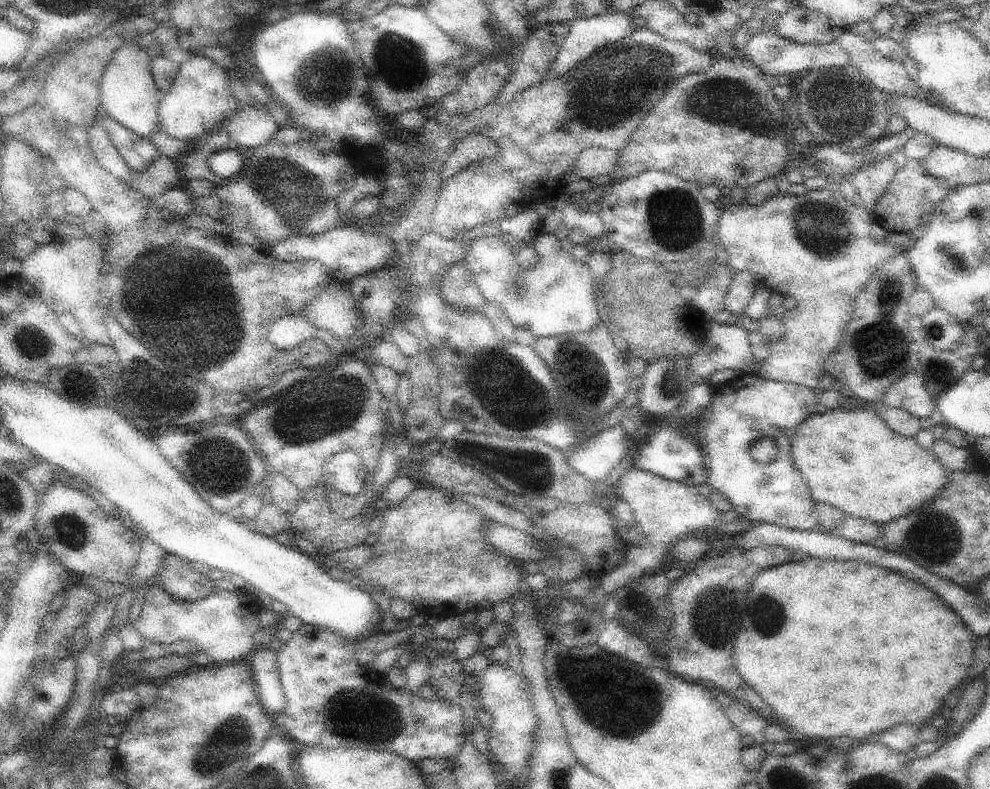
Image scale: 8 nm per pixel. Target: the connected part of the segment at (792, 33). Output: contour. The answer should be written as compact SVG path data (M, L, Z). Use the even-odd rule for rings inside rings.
M791 4L787 14L779 16L775 32L781 38L787 38L795 44L809 44L809 46L825 46L837 40L835 30L829 24L827 16L823 16L821 12L813 12L803 4Z

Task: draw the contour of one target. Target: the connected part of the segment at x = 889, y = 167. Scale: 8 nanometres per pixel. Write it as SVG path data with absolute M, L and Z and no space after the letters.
M885 156L871 168L861 168L853 174L851 184L855 186L855 192L863 200L863 208L873 214L875 206L879 204L881 196L885 196L887 186L891 184L893 176L897 174L897 166L891 156Z

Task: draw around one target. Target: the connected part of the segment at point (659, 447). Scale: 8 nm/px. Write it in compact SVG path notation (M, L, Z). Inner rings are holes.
M699 384L693 386L693 390L689 392L689 398L687 402L677 410L677 414L673 414L669 420L669 424L661 426L655 434L647 436L643 446L641 448L635 448L633 450L633 468L637 470L643 470L643 472L651 472L655 476L661 476L661 478L667 478L667 480L673 480L673 482L679 482L679 484L685 484L685 486L699 486L699 484L705 484L707 480L707 466L705 466L705 458L703 458L703 452L701 452L701 446L697 444L695 438L691 436L685 436L681 432L681 424L689 422L689 420L695 420L701 412L705 412L705 408L709 408L709 402L713 400L715 396L715 390L713 386L709 384Z

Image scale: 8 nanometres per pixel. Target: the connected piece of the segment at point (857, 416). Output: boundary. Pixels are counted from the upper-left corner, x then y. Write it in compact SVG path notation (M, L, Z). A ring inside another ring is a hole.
M827 410L807 416L791 436L791 458L817 504L829 504L847 516L887 526L931 504L951 476L915 438L901 436L873 410Z

